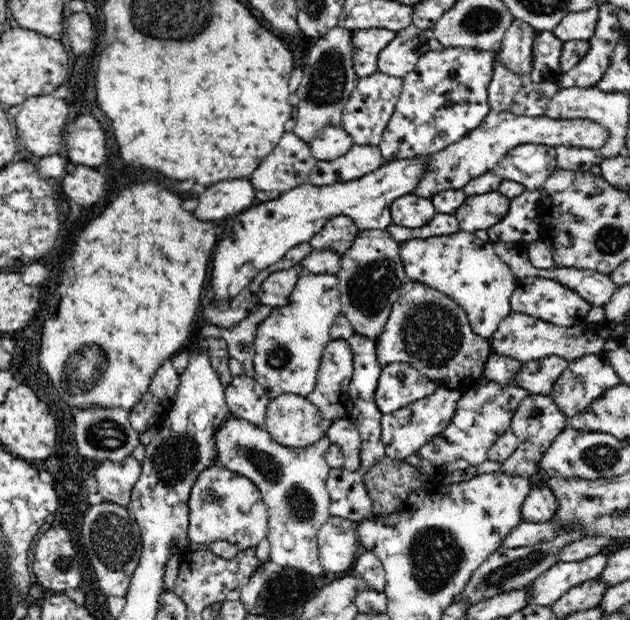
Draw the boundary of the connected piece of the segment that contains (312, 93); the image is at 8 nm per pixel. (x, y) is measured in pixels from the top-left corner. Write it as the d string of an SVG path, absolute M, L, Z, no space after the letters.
M337 25L317 38L303 59L302 80L296 89L296 97L299 97L300 101L294 107L297 123L293 133L306 144L309 144L314 135L324 127L341 123L346 102L359 80L353 68L355 47L351 39L352 30Z

